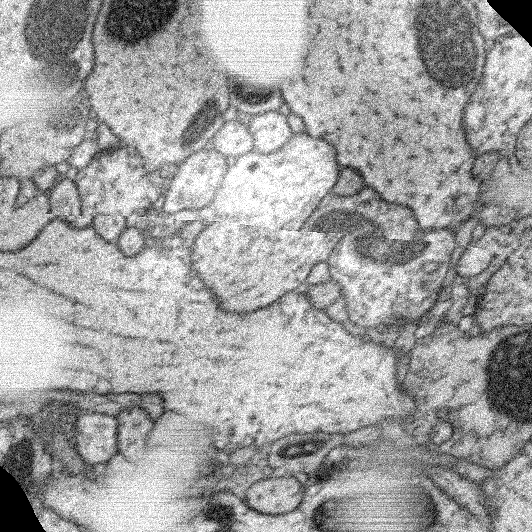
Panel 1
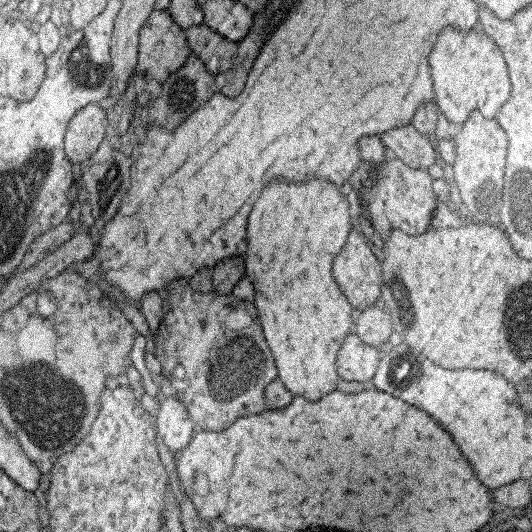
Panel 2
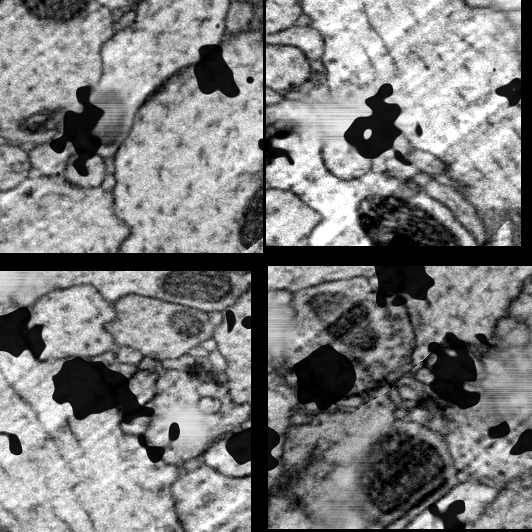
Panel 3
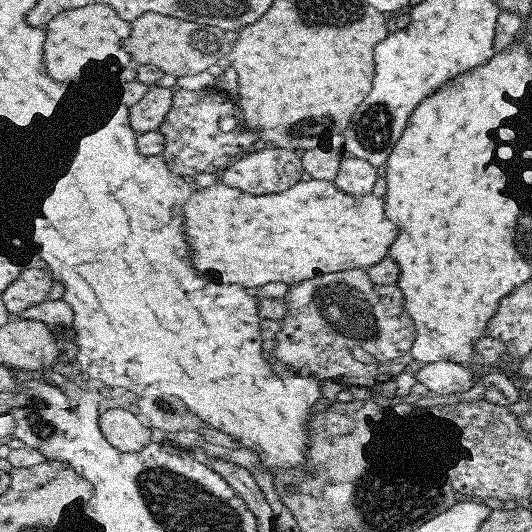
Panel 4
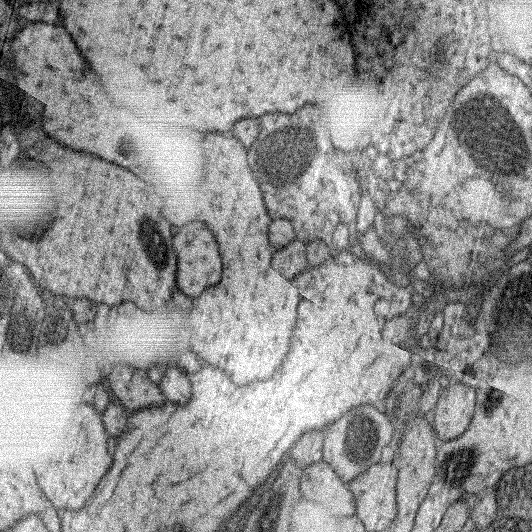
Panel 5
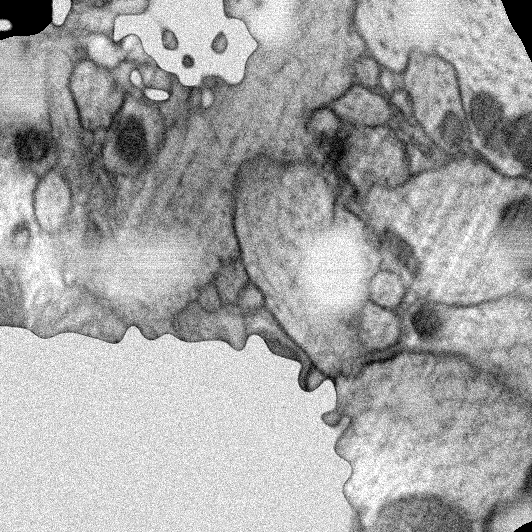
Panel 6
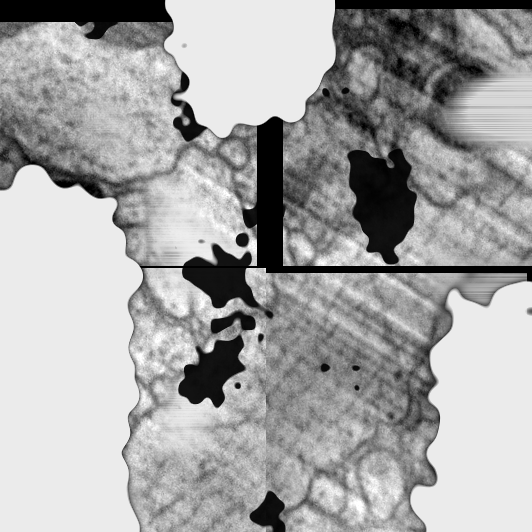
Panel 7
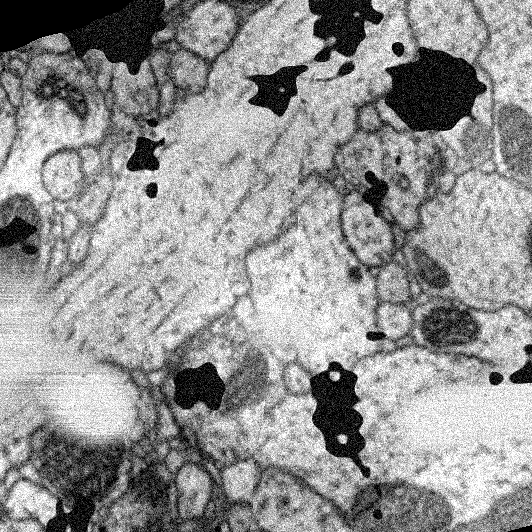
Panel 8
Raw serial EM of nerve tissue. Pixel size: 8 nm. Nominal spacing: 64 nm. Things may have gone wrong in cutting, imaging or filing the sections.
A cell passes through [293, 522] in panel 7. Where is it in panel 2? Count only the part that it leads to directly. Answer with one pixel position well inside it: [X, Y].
[231, 20]

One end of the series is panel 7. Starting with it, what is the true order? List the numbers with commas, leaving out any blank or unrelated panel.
7, 8, 3, 4, 1, 2, 6, 5

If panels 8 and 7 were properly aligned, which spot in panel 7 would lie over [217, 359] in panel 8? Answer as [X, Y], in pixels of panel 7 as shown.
[331, 204]

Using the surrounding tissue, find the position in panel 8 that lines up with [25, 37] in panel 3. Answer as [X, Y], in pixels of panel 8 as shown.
[502, 229]

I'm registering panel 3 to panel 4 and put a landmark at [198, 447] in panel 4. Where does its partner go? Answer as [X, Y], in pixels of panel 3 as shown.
[423, 175]

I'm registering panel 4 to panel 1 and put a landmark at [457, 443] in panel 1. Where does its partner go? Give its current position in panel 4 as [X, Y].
[300, 507]

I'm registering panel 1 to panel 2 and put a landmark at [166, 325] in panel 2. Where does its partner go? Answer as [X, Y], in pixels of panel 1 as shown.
[393, 321]

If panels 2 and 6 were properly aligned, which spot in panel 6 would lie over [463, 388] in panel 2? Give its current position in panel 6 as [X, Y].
[492, 319]

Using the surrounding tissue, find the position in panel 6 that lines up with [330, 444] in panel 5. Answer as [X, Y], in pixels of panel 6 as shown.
[156, 127]

